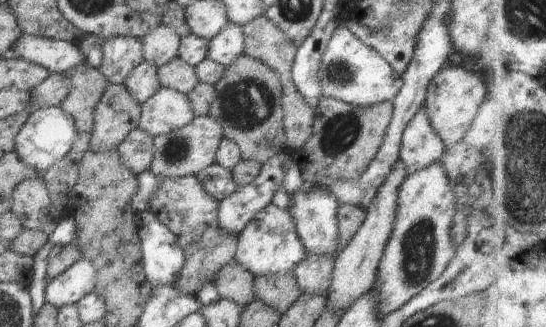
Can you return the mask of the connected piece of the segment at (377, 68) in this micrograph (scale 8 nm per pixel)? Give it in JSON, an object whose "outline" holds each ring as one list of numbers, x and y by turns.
{"outline":[[339,23,324,52,319,69,319,84,325,96,349,103,353,106,393,102,403,86,402,75,395,72,383,57,373,49,360,43]]}

